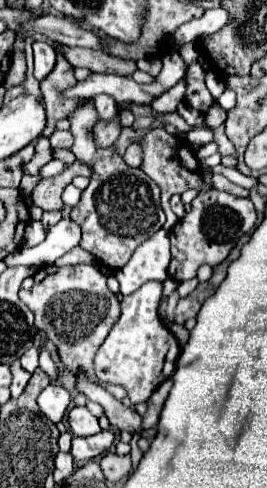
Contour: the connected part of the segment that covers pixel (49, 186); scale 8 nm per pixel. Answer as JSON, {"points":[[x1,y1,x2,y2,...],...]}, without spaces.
{"points":[[76,160,62,174,38,182,38,186,32,192,32,204,40,206,42,210,62,210,64,204,60,200,60,194,72,182,72,178,78,176,78,174,80,176,90,176,90,168]]}

